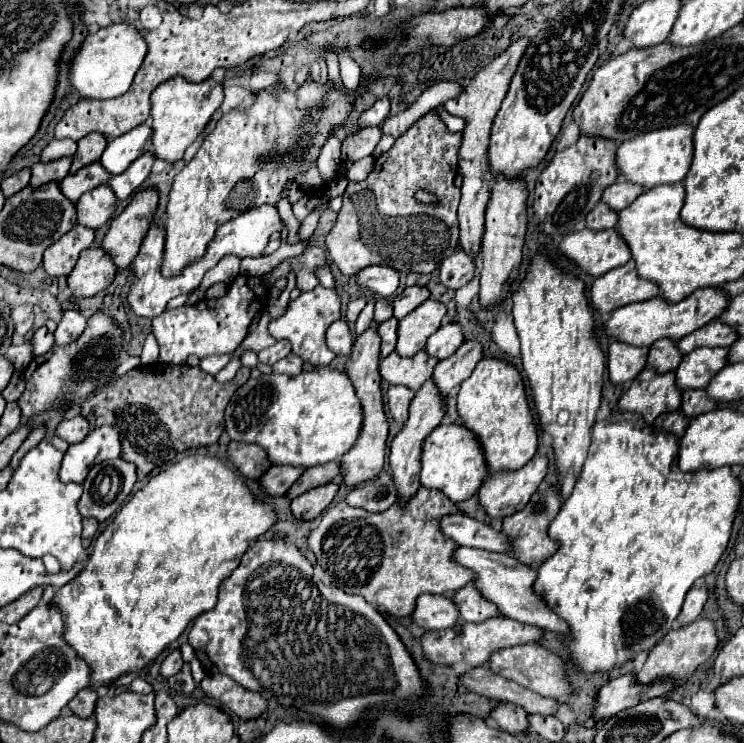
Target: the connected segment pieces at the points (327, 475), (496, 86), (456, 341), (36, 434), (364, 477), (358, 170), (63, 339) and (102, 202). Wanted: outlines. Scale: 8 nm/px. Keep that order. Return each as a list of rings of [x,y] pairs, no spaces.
[[[326,463],[326,465],[320,465],[320,467],[310,467],[304,471],[304,475],[288,489],[288,493],[284,497],[288,499],[294,499],[314,487],[320,487],[320,485],[326,485],[330,483],[336,475],[340,473],[340,467],[338,463]]]
[[[520,37],[516,39],[500,57],[490,61],[482,71],[476,73],[476,77],[470,81],[470,85],[464,87],[464,91],[456,97],[444,103],[444,109],[452,115],[464,117],[466,129],[462,147],[458,153],[458,173],[462,175],[462,199],[458,207],[458,223],[460,223],[460,247],[468,251],[474,259],[478,257],[482,235],[484,235],[484,213],[490,201],[490,181],[492,175],[488,173],[488,161],[486,161],[486,149],[488,149],[488,137],[490,137],[490,127],[496,117],[496,111],[500,109],[500,103],[504,101],[504,95],[508,91],[508,83],[512,81],[512,75],[516,73],[516,67],[526,51],[530,37]]]
[[[456,323],[442,325],[426,343],[426,353],[434,359],[448,359],[462,345],[462,329]]]
[[[38,427],[38,429],[34,429],[28,437],[26,437],[26,441],[20,445],[20,449],[14,453],[14,457],[12,457],[12,461],[10,461],[10,467],[12,467],[12,471],[16,469],[16,465],[20,465],[18,461],[20,461],[20,457],[24,457],[32,447],[36,447],[40,441],[44,439],[44,427]]]
[[[388,319],[384,323],[378,325],[376,329],[376,323],[364,331],[356,341],[354,341],[354,347],[352,347],[352,355],[348,357],[348,363],[346,363],[346,369],[344,373],[350,377],[354,389],[356,389],[356,395],[362,403],[362,415],[364,415],[364,421],[362,421],[362,431],[356,439],[356,443],[352,445],[352,449],[348,453],[342,455],[342,461],[340,461],[340,467],[342,467],[342,483],[348,485],[348,487],[356,487],[360,483],[366,483],[366,481],[372,481],[376,479],[376,475],[382,471],[384,467],[384,451],[386,451],[386,437],[388,437],[388,421],[386,421],[386,415],[384,415],[384,407],[382,407],[382,393],[380,393],[380,373],[378,373],[378,359],[382,355],[388,357],[394,347],[396,347],[396,327],[398,327],[398,319]]]
[[[364,157],[360,161],[354,161],[352,167],[348,169],[346,179],[348,181],[362,181],[362,179],[366,179],[368,173],[372,171],[372,165],[374,165],[374,157]]]
[[[68,309],[62,313],[62,321],[58,323],[58,329],[54,333],[58,345],[68,345],[76,341],[76,337],[84,331],[86,317],[78,309]]]
[[[100,185],[92,191],[88,191],[80,201],[76,203],[78,209],[78,223],[84,227],[100,229],[110,221],[110,217],[116,211],[116,195],[108,185]]]

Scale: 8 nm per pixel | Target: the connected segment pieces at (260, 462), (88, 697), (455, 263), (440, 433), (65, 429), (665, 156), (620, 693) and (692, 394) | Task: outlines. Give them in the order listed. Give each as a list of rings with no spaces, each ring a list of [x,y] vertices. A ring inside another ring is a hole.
[[[230,443],[226,453],[228,453],[230,461],[234,463],[234,467],[248,479],[258,479],[270,467],[266,453],[254,445]]]
[[[86,687],[84,691],[80,691],[70,703],[68,707],[78,715],[78,717],[90,717],[94,711],[94,703],[98,699],[98,693],[94,687]]]
[[[458,249],[440,265],[440,281],[446,289],[460,289],[476,275],[476,261]]]
[[[438,425],[424,439],[420,463],[422,463],[420,469],[422,487],[440,489],[454,503],[470,499],[486,479],[486,463],[482,447],[464,425]]]
[[[82,415],[72,417],[72,419],[64,419],[56,427],[56,435],[62,437],[64,441],[68,441],[68,443],[82,441],[88,435],[88,431],[90,431],[90,425]]]
[[[680,125],[680,127],[650,131],[636,139],[624,141],[616,151],[616,167],[620,177],[624,177],[630,183],[642,185],[646,189],[664,183],[680,183],[686,177],[692,161],[692,151],[694,151],[692,133],[694,133],[692,125]]]
[[[632,673],[616,677],[608,681],[594,697],[594,707],[592,707],[592,717],[596,721],[606,721],[612,715],[634,707],[636,703],[642,703],[652,697],[660,697],[662,693],[670,691],[674,687],[672,681],[660,681],[652,685],[640,685]]]
[[[696,389],[696,391],[684,391],[682,393],[682,407],[680,411],[684,413],[684,417],[692,419],[698,417],[702,413],[708,413],[716,407],[716,401],[712,403],[712,399],[708,399],[704,389]]]

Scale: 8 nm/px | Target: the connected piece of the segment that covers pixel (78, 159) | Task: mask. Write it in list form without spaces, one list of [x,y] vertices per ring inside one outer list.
[[[92,133],[92,135],[86,135],[84,139],[80,139],[70,173],[76,173],[78,169],[98,161],[102,157],[106,145],[108,145],[108,139],[104,139],[104,135],[100,135],[100,133]]]

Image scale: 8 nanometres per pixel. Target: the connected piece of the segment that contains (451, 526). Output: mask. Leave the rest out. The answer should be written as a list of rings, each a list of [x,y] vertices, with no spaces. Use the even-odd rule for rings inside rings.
[[[452,513],[440,519],[440,531],[454,539],[458,545],[480,547],[486,551],[508,553],[508,539],[504,533],[494,531],[492,527],[468,517],[466,513]]]

